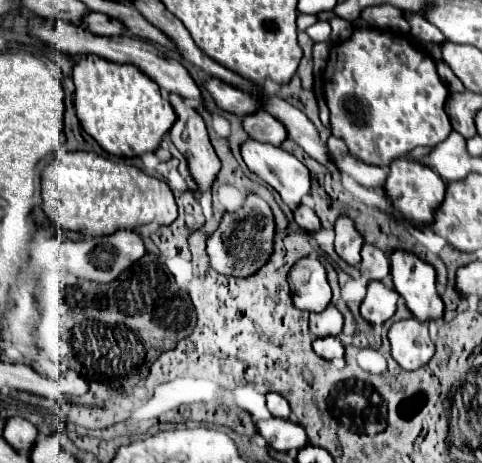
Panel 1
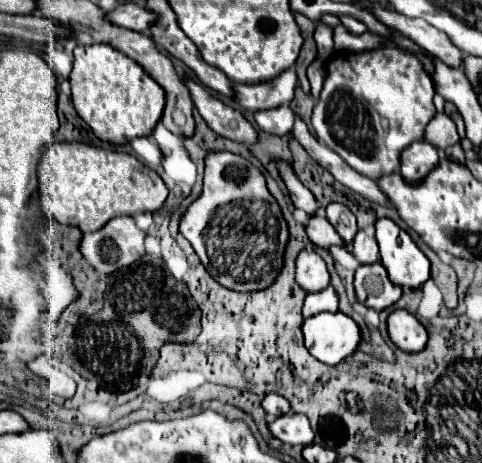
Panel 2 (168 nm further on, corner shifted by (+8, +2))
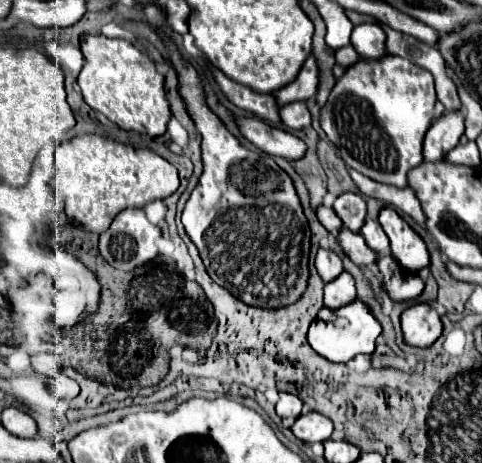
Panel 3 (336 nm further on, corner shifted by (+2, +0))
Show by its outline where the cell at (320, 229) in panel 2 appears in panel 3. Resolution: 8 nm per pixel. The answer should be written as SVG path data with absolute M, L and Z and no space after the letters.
M344 227L344 229L338 231L336 239L338 239L338 245L350 257L352 263L362 267L362 265L370 265L370 263L376 261L376 253L366 245L366 241L364 241L364 237L360 233L350 233Z

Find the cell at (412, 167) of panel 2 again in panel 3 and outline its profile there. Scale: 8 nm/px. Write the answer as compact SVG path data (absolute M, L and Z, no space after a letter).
M444 113L438 121L432 123L424 137L424 161L442 161L450 149L458 145L460 135L464 133L464 113Z

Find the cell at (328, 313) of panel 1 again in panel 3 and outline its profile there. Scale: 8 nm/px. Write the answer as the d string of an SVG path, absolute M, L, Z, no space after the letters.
M346 271L338 279L324 285L324 307L328 309L340 309L344 305L350 305L354 299L356 299L354 279Z

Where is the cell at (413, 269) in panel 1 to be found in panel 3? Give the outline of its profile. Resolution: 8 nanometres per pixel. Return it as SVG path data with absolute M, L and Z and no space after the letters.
M384 207L380 211L380 225L388 235L392 255L402 265L402 269L412 275L418 275L430 265L430 255L422 237L414 233L412 227L394 209Z

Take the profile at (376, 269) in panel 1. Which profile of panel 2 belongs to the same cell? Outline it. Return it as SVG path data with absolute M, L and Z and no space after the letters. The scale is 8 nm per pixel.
M364 231L356 233L352 249L360 263L376 263L378 261L378 243L374 237L368 237Z

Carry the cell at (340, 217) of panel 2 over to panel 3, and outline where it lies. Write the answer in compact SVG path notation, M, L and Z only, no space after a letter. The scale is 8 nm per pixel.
M342 193L340 197L336 197L332 207L338 213L338 217L342 219L346 229L350 229L352 233L360 233L360 229L364 225L364 217L366 217L366 203L364 203L362 195Z

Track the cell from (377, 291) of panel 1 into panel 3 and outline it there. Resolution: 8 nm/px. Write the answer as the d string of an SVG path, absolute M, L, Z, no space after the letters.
M392 255L378 257L376 265L382 275L382 289L392 301L412 301L422 293L424 281L420 277L410 277Z

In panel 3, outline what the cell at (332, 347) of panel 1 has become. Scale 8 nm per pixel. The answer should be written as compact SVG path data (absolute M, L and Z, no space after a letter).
M354 301L342 309L322 309L308 329L310 347L332 363L348 363L356 355L372 353L374 341L382 333L380 323L372 317L370 309L360 301Z

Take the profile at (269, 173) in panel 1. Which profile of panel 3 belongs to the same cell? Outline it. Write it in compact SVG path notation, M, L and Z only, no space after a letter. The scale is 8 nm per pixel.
M324 205L316 207L316 217L330 233L338 233L338 229L342 227L342 221L338 219L338 215L334 213L332 207L324 207Z

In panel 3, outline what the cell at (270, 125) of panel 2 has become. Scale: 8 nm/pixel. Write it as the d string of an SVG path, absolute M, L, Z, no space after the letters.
M288 103L280 107L280 123L288 129L304 129L310 127L310 113L306 109L306 103Z

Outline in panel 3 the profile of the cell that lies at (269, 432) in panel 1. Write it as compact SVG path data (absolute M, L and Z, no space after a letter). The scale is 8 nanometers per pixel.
M306 413L300 415L290 429L304 443L324 443L332 435L332 421L320 413Z

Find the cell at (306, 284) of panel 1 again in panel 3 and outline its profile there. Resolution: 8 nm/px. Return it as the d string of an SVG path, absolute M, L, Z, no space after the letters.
M318 249L314 265L316 265L318 275L322 277L322 281L324 281L324 283L334 281L334 279L344 271L344 269L342 269L342 261L340 261L340 257L338 257L334 251Z

